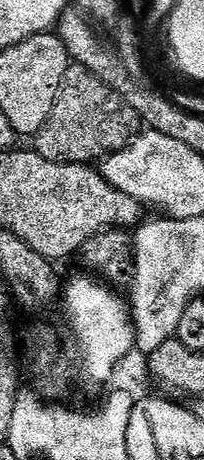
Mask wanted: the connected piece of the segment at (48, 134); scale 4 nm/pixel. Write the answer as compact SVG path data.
M71 65L61 82L51 117L38 129L35 149L47 161L56 163L96 164L106 155L113 155L133 140L139 131L137 110L125 96L108 87L87 68Z

